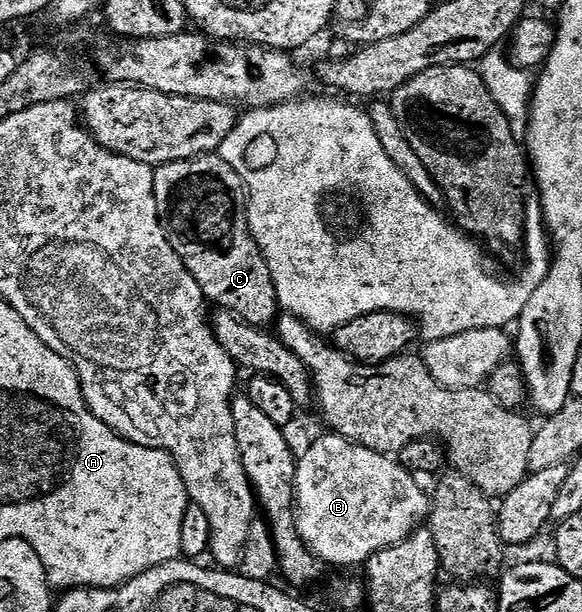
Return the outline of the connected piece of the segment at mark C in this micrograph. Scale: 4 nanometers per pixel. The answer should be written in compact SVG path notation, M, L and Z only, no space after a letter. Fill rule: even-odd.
M219 153L164 163L154 170L154 191L158 213L168 233L170 245L194 281L198 281L205 300L209 304L217 303L217 308L234 313L255 327L267 328L275 324L282 308L274 289L274 277L258 241L254 241L252 236L248 224L248 193L242 177L238 177L233 167L226 165Z

